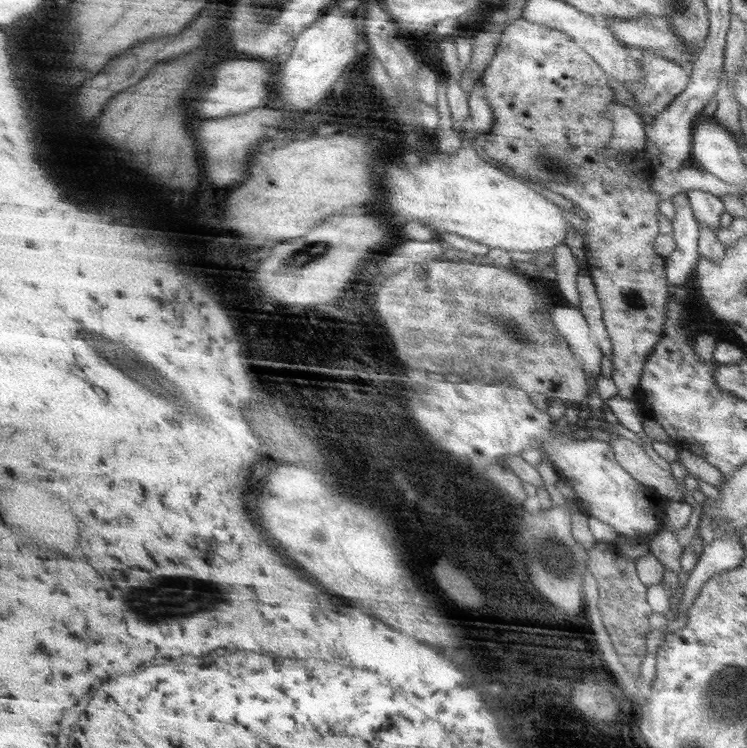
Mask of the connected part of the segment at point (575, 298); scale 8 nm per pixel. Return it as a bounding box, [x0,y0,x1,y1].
[554,243,580,307]

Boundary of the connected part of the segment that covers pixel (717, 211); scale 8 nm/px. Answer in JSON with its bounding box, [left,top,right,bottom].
[687,190,725,229]

